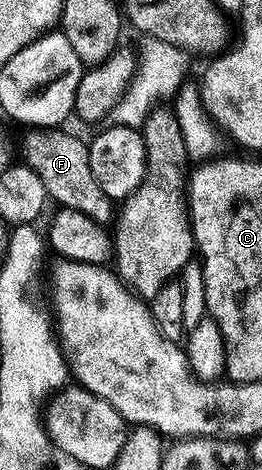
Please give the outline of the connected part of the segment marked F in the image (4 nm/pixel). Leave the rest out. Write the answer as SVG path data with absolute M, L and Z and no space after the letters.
M49 128L44 132L29 132L25 138L24 161L37 173L39 180L43 180L46 195L50 199L58 198L62 207L90 214L95 221L106 225L112 221L115 210L111 208L112 199L106 196L91 172L89 147L85 144L80 146L71 135L63 131L61 128Z

